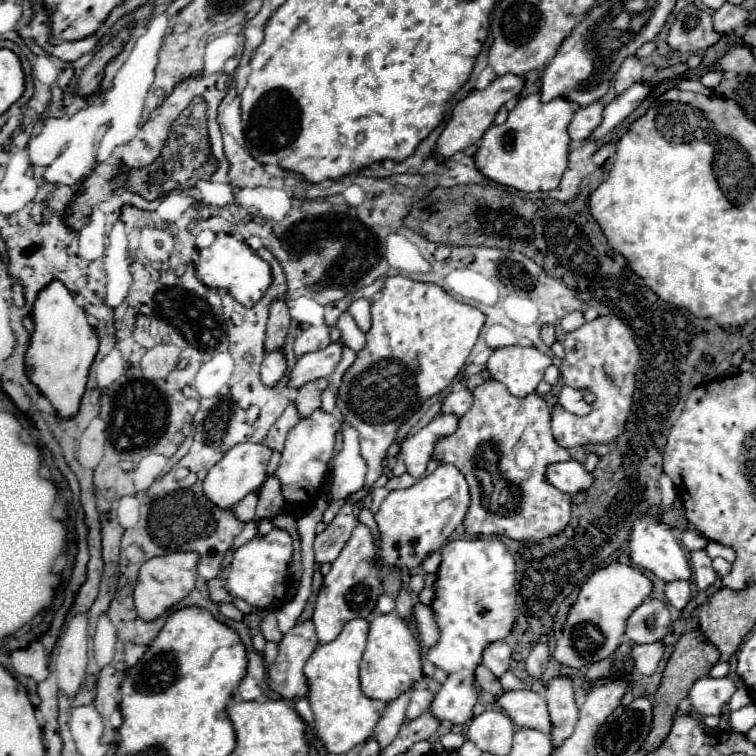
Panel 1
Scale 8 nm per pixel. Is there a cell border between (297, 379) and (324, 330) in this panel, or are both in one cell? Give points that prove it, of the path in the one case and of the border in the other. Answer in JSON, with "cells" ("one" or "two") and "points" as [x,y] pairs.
{"cells":"two","points":[[297,357],[313,352],[314,350],[321,350],[322,348],[326,348],[326,346],[329,346],[334,341],[334,339]]}

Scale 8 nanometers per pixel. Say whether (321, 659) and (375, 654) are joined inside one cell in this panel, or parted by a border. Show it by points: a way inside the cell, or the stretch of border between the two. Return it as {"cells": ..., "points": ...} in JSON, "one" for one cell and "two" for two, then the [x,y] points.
{"cells":"two","points":[[370,622],[367,646],[359,667],[360,686],[362,692],[368,698],[387,703]]}

